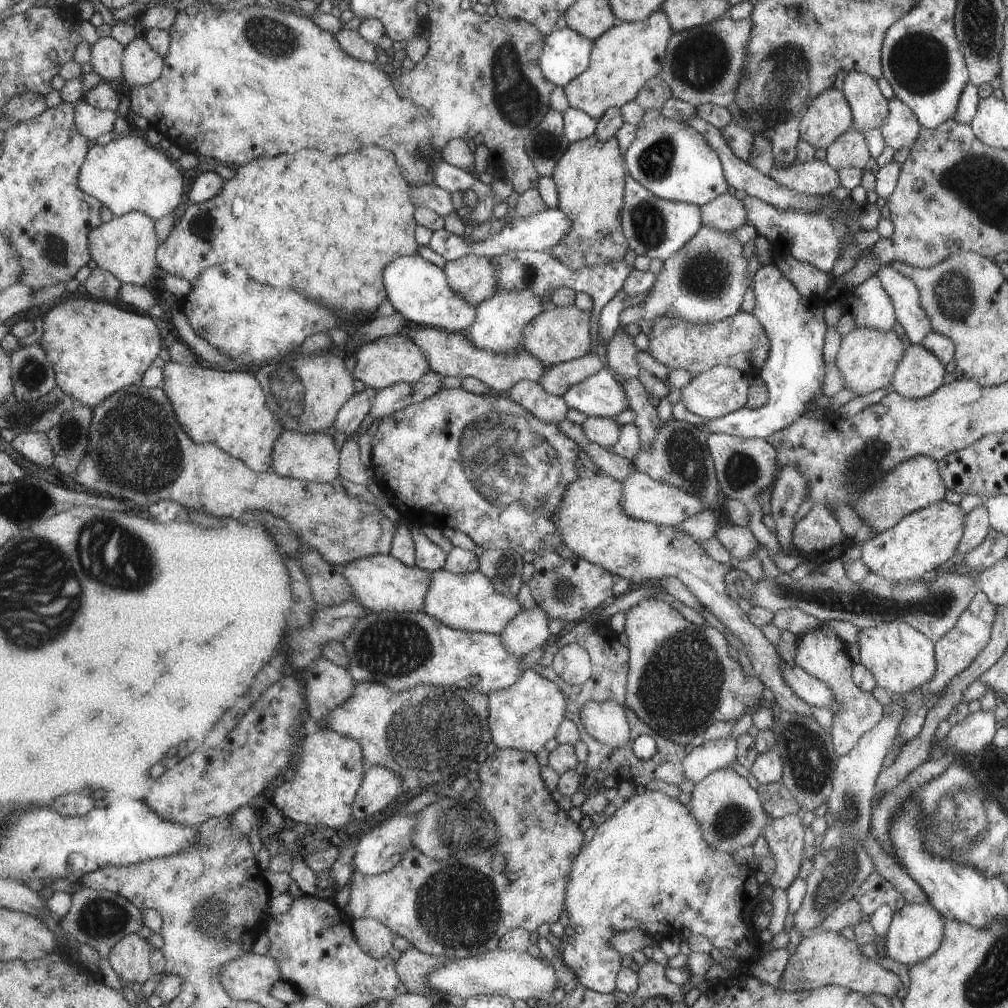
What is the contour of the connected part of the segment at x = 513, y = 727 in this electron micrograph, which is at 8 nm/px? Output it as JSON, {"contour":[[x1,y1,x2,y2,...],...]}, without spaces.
{"contour":[[526,669,512,687,492,691,489,696,489,720,493,730,493,741,498,749,518,749,536,754,548,740,557,736,561,724,566,720,565,695,554,681]]}

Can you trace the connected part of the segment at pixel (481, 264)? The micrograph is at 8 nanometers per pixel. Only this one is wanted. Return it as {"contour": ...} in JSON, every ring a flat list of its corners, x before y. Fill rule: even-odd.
{"contour":[[469,253,443,268,451,288,474,306,497,294,498,272,489,256]]}

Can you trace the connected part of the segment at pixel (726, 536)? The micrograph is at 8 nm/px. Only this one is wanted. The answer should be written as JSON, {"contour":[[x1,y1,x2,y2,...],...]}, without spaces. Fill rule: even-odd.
{"contour":[[734,523,724,524,715,536,738,560,745,560,760,545,749,527,738,527]]}

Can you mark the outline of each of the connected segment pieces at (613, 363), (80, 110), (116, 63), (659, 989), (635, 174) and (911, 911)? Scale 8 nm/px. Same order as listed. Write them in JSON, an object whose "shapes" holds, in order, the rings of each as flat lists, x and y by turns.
{"shapes":[[[619,324,618,330,607,342,607,359,609,368,622,376,638,378,641,372,641,366,638,364,637,354,639,350,632,336,625,333]],[[88,101,76,104,77,125,83,135,91,141,97,141,106,133,111,133,116,126,120,113,113,110,96,108]],[[114,36,102,37,92,46,92,64,95,72,107,82,123,78,123,52,125,46]],[[653,959,643,964,638,970,639,987,634,994,636,1001,643,1001,655,996,670,997,674,1002,684,1000,685,993,681,985,671,983,666,978,667,968]],[[660,116,641,124,625,151,632,178,662,199,701,207,730,188,720,154,702,132,684,121]],[[906,903,902,909,893,913,893,919,886,934,887,956,911,968,917,962,933,955,941,947,945,922,946,918,930,903]]]}

